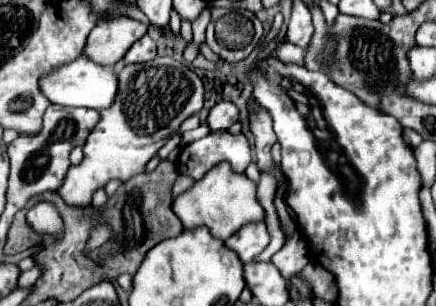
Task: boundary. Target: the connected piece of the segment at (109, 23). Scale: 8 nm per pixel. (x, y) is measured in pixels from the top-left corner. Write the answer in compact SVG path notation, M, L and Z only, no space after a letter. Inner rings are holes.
M129 17L103 19L89 33L83 55L93 57L93 61L99 65L113 65L121 61L121 57L129 51L129 45L139 41L147 29L147 25Z

